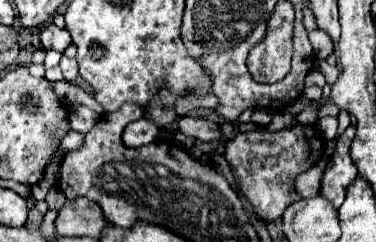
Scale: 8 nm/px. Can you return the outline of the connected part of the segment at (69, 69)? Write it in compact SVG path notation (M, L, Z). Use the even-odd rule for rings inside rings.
M62 55L60 69L62 69L62 75L64 75L66 81L74 81L78 77L78 63L76 63L76 59L70 59L70 57Z

